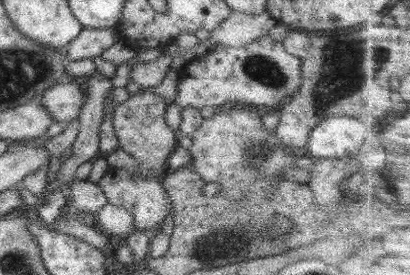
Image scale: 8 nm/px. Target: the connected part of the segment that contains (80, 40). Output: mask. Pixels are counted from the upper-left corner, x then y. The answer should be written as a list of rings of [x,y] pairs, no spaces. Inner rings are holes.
[[[83,27],[78,37],[68,43],[67,59],[78,61],[78,59],[100,57],[121,38],[121,34],[116,28],[92,29],[92,27]]]

